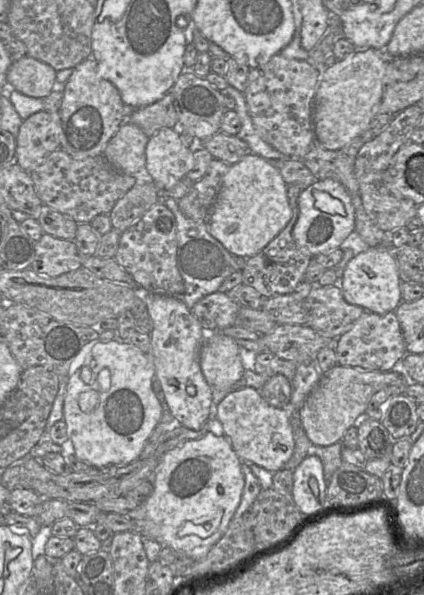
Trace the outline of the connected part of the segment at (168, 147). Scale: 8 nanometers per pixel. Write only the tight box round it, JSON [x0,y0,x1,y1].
[145,128,193,188]

